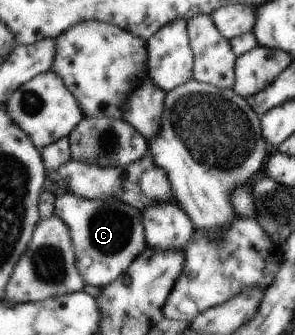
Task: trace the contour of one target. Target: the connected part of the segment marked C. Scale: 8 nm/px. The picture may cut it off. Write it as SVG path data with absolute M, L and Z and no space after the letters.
M77 194L56 196L54 215L60 217L70 229L74 245L76 266L84 282L95 287L108 286L117 277L123 276L133 260L147 247L141 213L118 199L92 200Z

